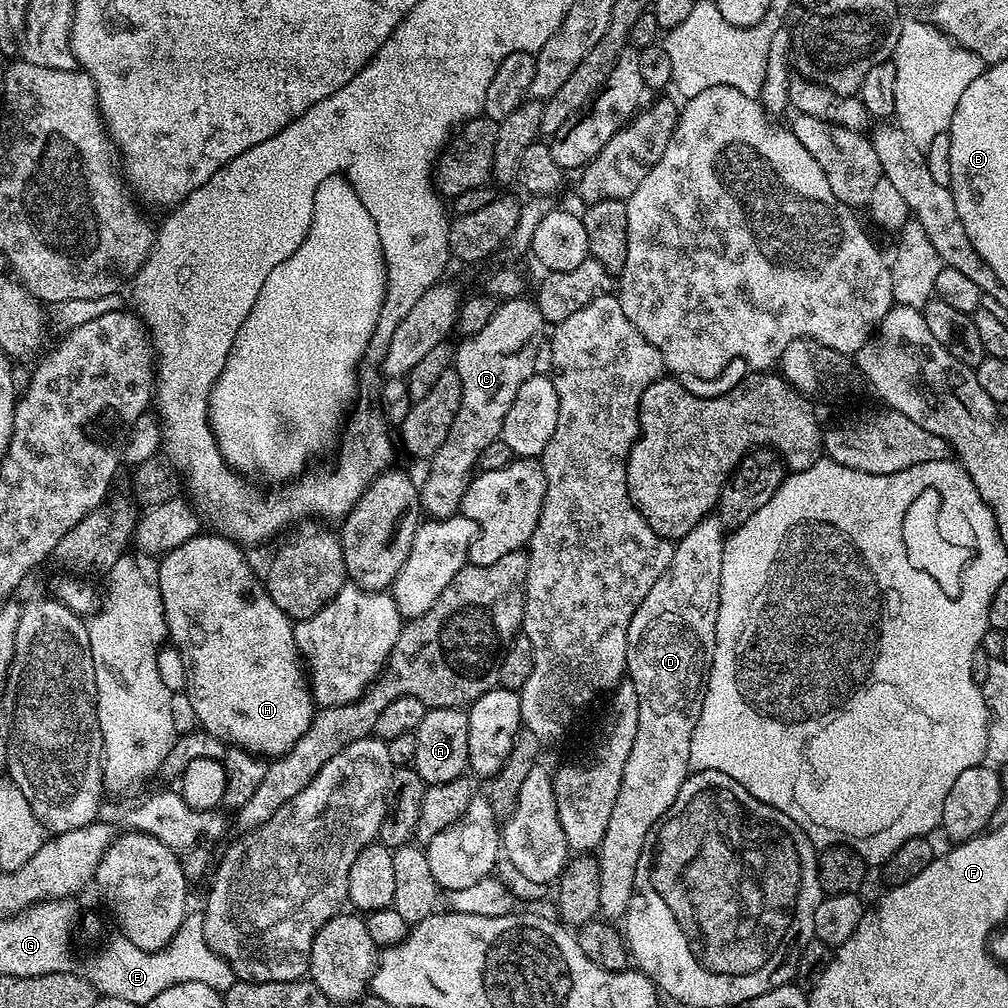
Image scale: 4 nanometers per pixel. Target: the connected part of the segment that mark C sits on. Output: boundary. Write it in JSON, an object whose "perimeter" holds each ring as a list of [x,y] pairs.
{"perimeter":[[[505,299],[482,330],[459,341],[454,367],[462,378],[462,402],[454,426],[446,434],[446,442],[427,461],[428,477],[418,488],[421,509],[437,521],[447,520],[461,511],[468,484],[477,471],[476,463],[481,463],[490,442],[501,439],[506,414],[518,390],[522,390],[522,382],[537,375],[536,359],[540,347],[546,344],[546,321],[537,303],[524,299]]]}

